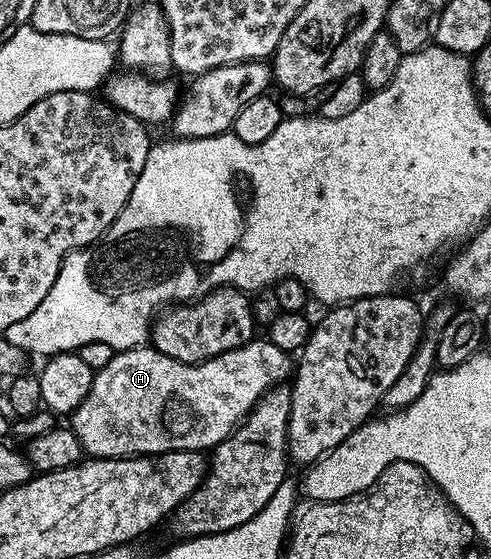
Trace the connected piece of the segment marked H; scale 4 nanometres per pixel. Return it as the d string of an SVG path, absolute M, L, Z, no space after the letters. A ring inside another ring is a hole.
M253 339L247 341L242 347L238 347L234 351L226 351L217 357L211 357L209 361L201 361L198 365L190 363L182 363L178 359L170 359L170 355L162 355L157 349L151 347L137 347L134 349L122 349L113 352L110 363L106 363L106 367L95 370L92 374L92 386L86 395L86 399L82 399L80 404L70 415L70 427L74 431L74 435L78 435L78 439L82 443L85 454L92 459L115 459L117 457L150 457L158 453L177 453L178 451L190 451L198 449L201 451L211 451L215 449L218 443L222 443L234 432L236 426L247 417L250 410L260 402L268 393L269 389L274 386L287 382L290 374L294 369L294 361L287 353L283 353L278 347L274 347L274 343L270 343L267 339Z

